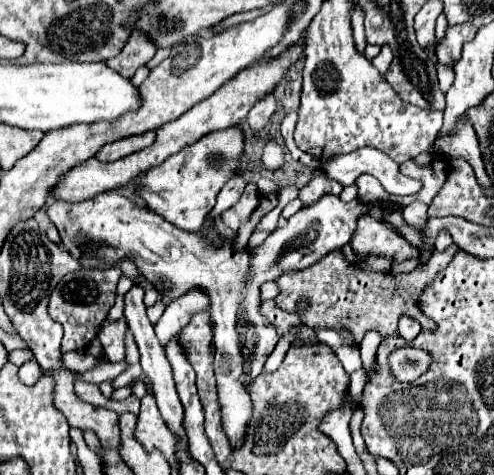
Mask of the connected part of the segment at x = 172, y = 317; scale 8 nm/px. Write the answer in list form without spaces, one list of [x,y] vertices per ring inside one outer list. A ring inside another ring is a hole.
[[[192,289],[192,293],[188,295],[184,293],[184,297],[178,297],[176,301],[168,303],[156,327],[160,343],[166,347],[166,343],[184,329],[184,325],[188,323],[188,319],[192,319],[192,315],[206,309],[208,309],[208,297],[204,297],[204,293],[200,293],[198,289]]]

